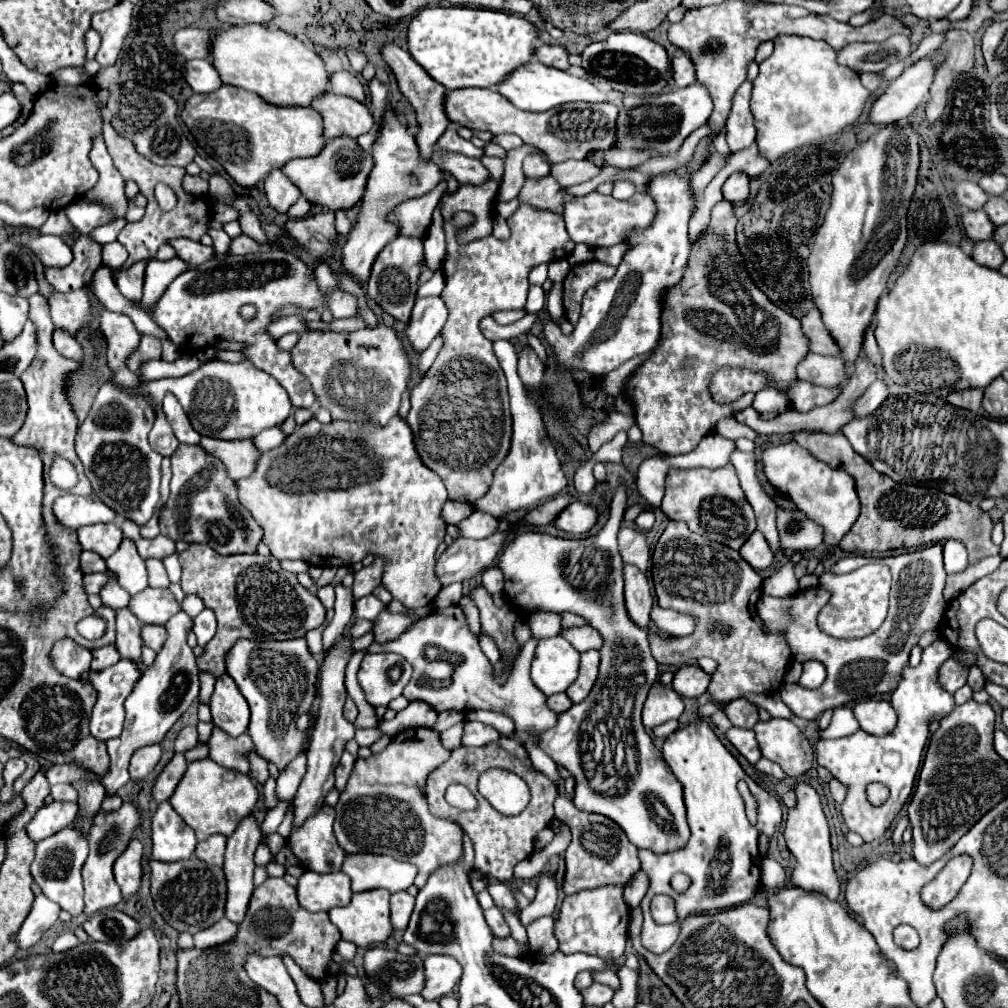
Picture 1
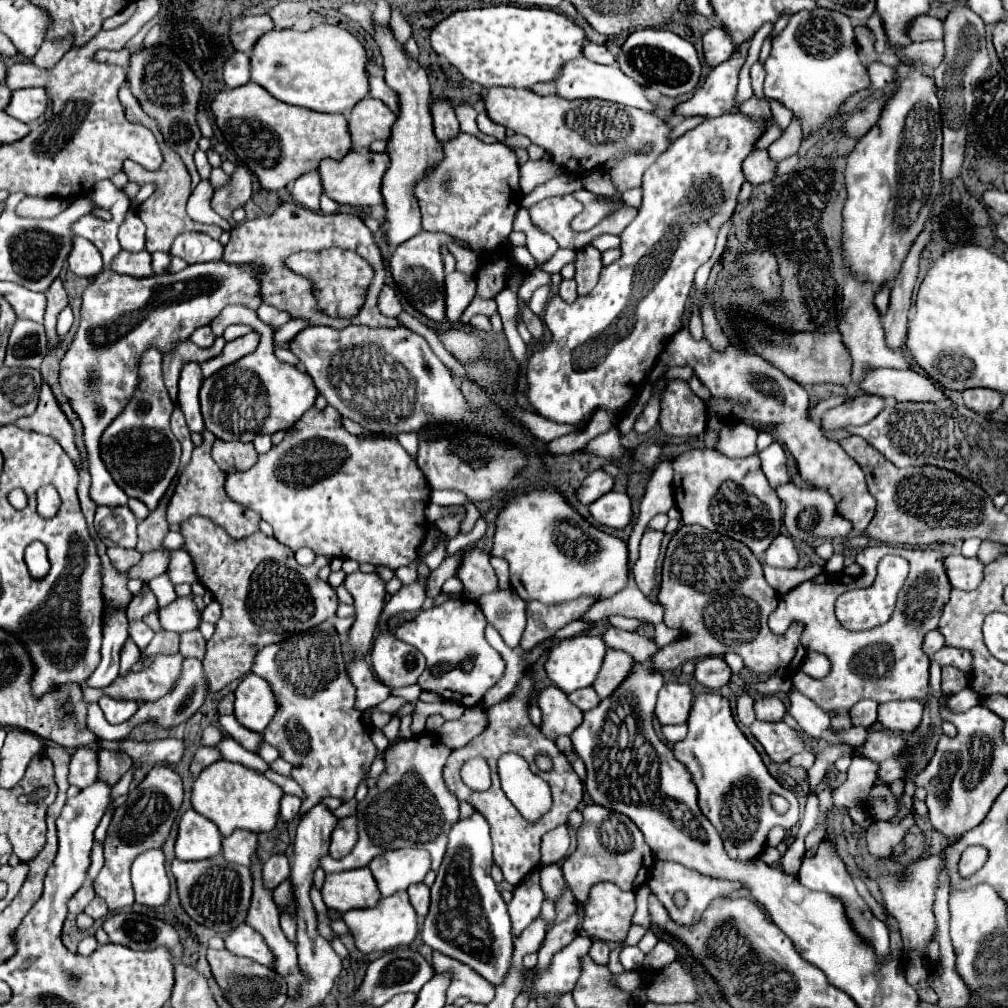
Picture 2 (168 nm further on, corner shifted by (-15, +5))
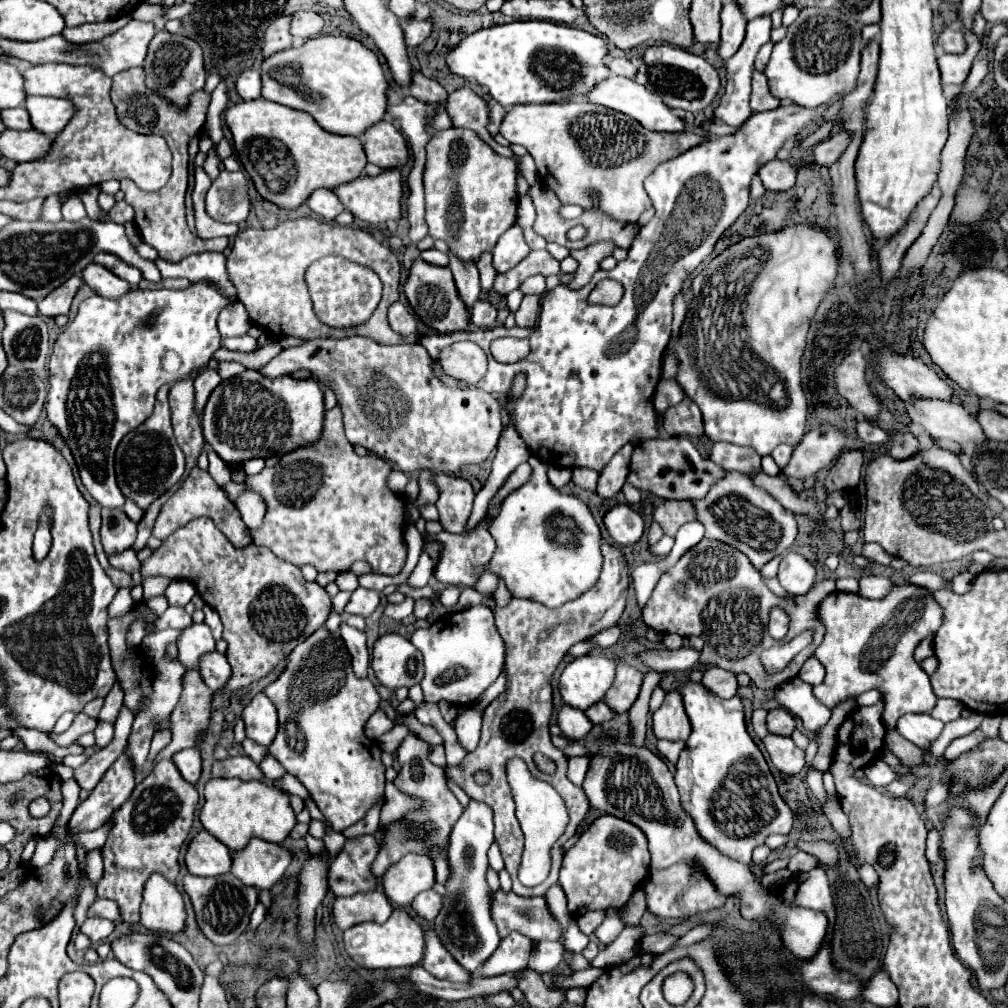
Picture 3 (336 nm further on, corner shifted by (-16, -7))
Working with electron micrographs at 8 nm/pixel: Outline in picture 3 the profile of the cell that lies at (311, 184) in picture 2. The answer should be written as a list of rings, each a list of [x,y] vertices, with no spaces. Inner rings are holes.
[[[320,188],[320,190],[312,192],[312,196],[308,198],[308,206],[316,214],[324,216],[326,220],[334,220],[340,212],[344,212],[344,206],[340,204],[338,196],[332,190],[328,190],[328,188]]]

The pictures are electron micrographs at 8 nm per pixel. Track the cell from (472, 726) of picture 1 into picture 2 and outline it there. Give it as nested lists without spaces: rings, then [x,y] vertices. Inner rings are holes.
[[[473,706],[473,708],[465,708],[465,714],[459,720],[445,722],[439,728],[437,736],[449,748],[463,748],[475,736],[479,736],[485,728],[487,728],[487,712],[485,712],[485,708]]]

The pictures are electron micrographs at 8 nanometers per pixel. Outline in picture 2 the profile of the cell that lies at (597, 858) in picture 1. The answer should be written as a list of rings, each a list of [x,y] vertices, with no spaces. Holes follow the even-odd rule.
[[[587,804],[583,808],[583,818],[585,822],[577,834],[577,850],[565,858],[561,868],[575,898],[583,902],[589,888],[603,880],[617,884],[621,890],[641,888],[655,864],[651,848],[643,842],[641,830],[627,816],[599,804]]]

